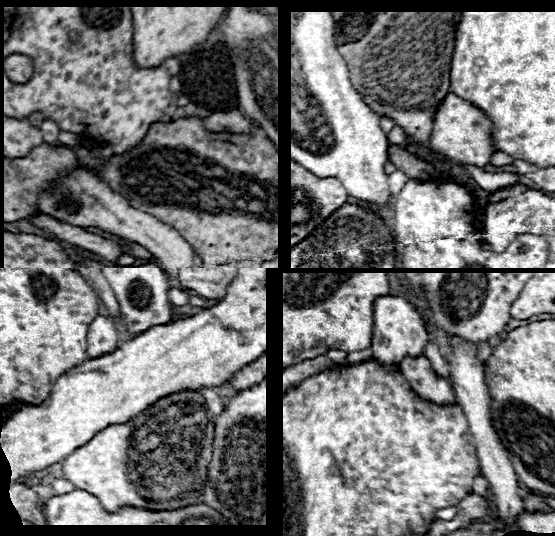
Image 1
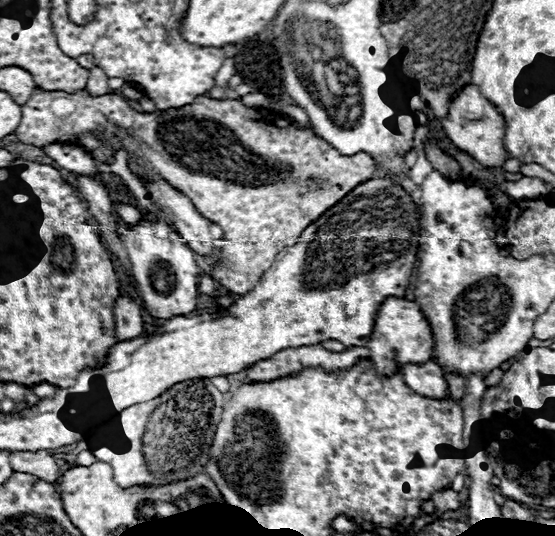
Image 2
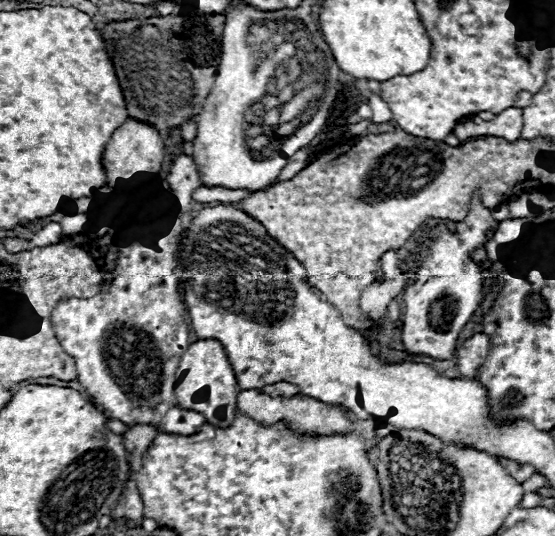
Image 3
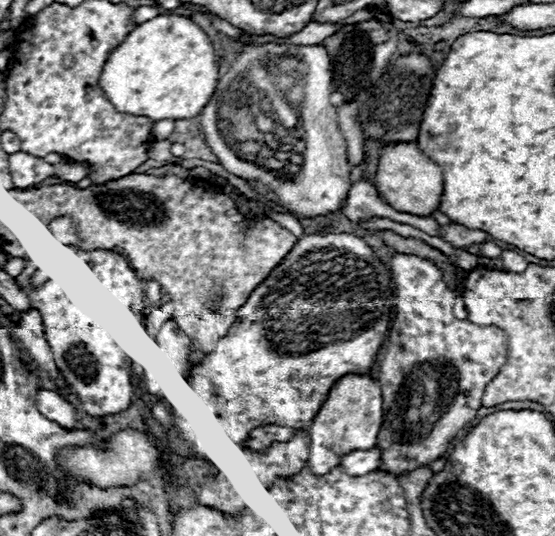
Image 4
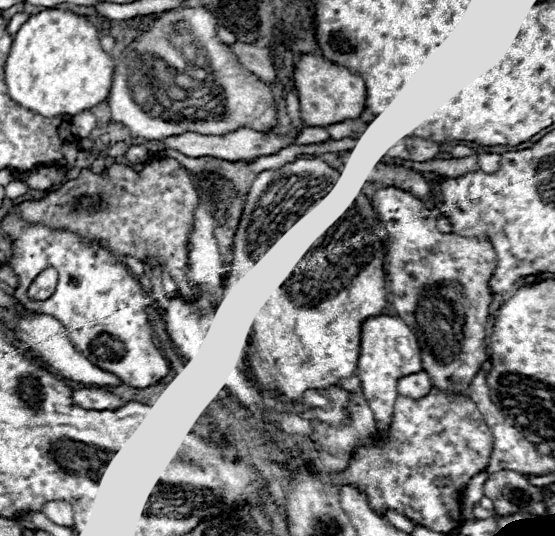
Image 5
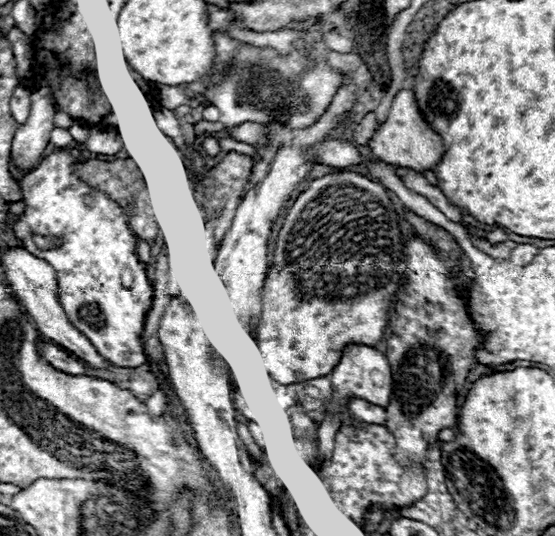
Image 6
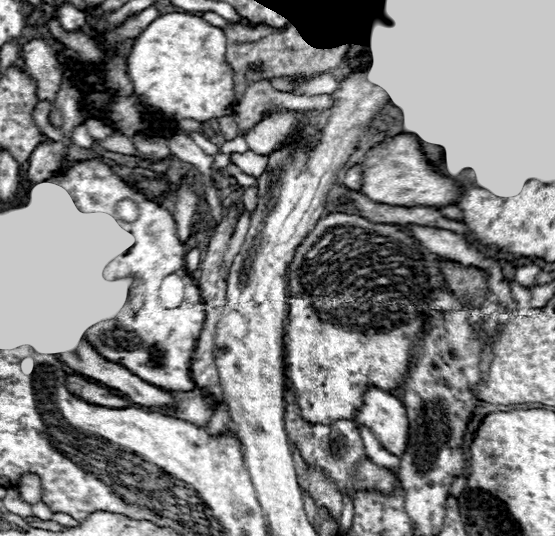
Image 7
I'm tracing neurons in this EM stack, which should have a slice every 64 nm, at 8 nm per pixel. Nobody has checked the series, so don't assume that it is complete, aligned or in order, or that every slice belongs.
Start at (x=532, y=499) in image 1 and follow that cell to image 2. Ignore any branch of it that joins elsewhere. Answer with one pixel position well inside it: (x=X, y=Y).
(x=512, y=511)

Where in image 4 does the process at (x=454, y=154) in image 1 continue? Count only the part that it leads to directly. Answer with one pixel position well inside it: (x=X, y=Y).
(x=408, y=181)

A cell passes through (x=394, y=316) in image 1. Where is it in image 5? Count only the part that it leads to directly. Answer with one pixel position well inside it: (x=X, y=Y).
(x=390, y=350)

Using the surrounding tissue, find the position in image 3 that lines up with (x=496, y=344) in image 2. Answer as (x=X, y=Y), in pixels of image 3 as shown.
(x=111, y=384)

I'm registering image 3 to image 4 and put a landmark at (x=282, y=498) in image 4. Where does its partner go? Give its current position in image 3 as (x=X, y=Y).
(x=271, y=455)

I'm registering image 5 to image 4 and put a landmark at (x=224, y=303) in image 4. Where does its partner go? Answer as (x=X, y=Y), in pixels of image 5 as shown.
(x=216, y=261)

